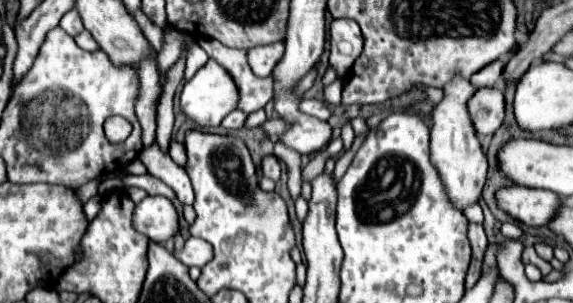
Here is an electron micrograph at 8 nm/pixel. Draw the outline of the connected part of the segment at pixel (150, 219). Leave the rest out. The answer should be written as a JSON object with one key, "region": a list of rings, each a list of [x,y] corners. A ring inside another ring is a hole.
{"region":[[[146,197],[134,209],[134,227],[148,239],[166,243],[178,233],[178,211],[166,197]]]}

